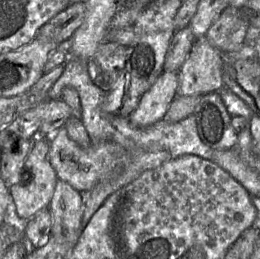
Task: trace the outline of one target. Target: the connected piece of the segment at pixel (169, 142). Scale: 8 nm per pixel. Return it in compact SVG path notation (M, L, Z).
M69 56L64 67L63 74L50 89L48 99L61 99L62 90L65 87L74 88L80 99L80 120L90 137L91 143L97 144L103 141L111 141L122 146L129 153L129 163L117 178L101 182L91 191L84 194L85 209L81 221L83 230L110 195L137 179L143 172L155 169L163 163L183 155L196 155L207 160L212 160L214 149L202 142L197 131L194 114L175 123L162 119L148 127L135 127L131 124L129 118L121 117L104 110L104 105L108 100L107 92L100 89L92 81L87 70L86 61Z

